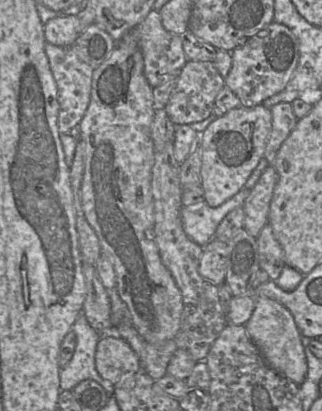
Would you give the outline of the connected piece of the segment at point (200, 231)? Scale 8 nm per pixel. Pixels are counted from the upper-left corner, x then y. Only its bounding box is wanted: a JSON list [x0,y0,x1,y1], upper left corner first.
[181,188,251,247]

